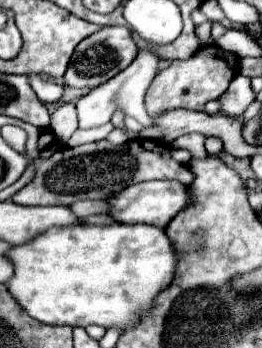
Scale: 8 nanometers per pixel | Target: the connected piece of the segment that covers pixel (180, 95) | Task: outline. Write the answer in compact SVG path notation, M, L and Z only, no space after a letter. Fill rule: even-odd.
M215 44L199 48L187 60L171 60L167 68L159 70L159 74L153 78L145 94L147 112L155 118L159 112L165 112L167 108L203 110L205 102L219 98L227 90L229 82L237 74L237 66L239 66L239 58L233 52L225 52Z

